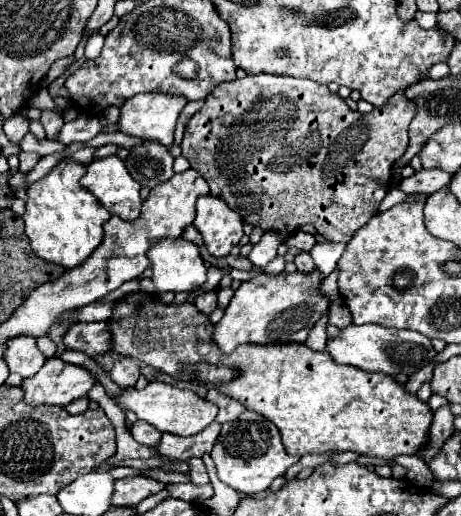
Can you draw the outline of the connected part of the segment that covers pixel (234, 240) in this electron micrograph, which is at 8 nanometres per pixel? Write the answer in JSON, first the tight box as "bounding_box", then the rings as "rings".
{"bounding_box":[193,196,243,256],"rings":[[[217,196],[197,200],[197,218],[193,226],[203,236],[211,256],[227,256],[243,238],[243,220]]]}

